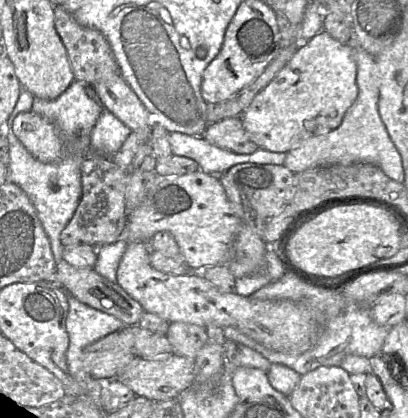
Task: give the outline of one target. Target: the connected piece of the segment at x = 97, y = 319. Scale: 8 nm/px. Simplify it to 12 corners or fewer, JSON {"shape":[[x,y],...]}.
{"shape":[[68,295],[69,374],[96,402],[99,382],[83,370],[82,351],[124,327]]}

